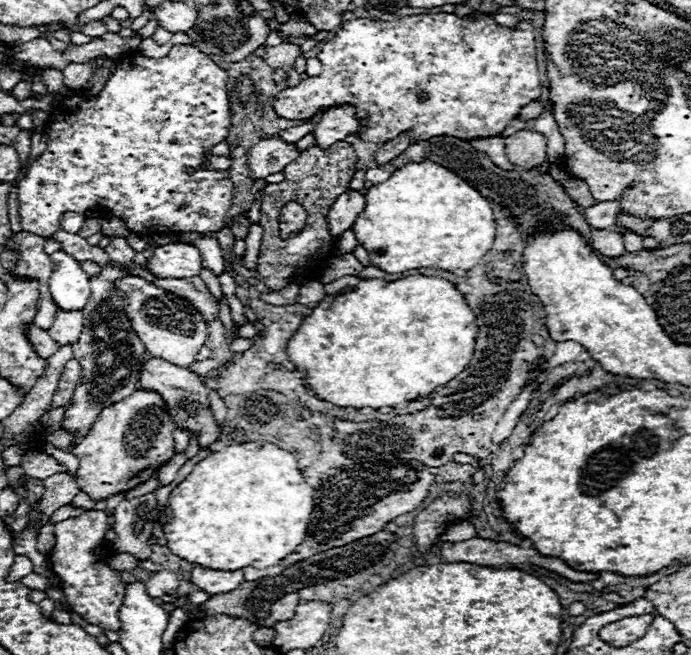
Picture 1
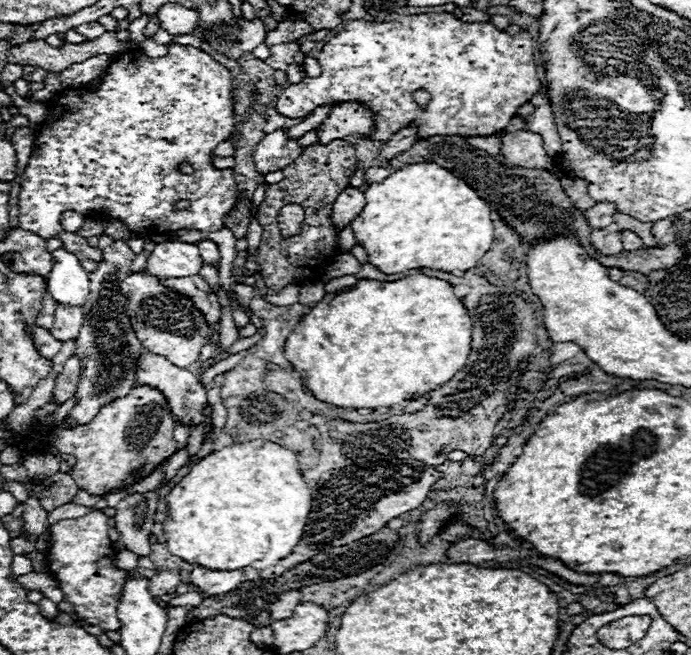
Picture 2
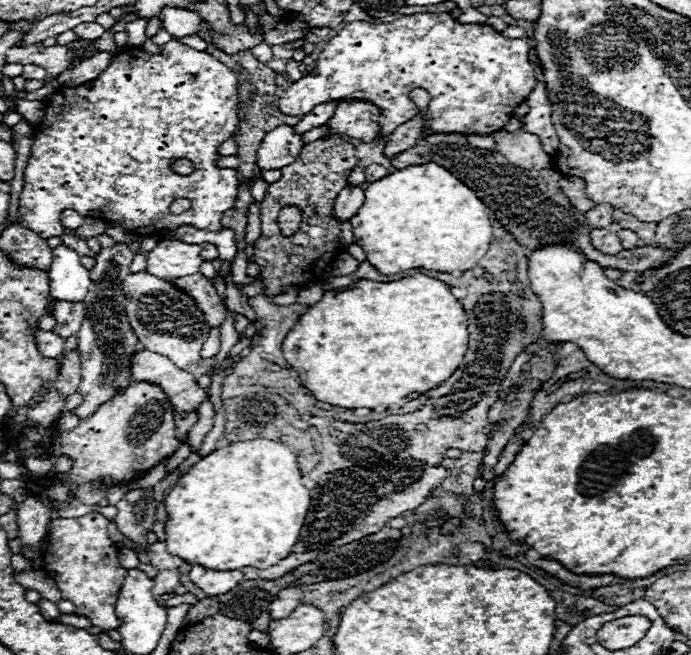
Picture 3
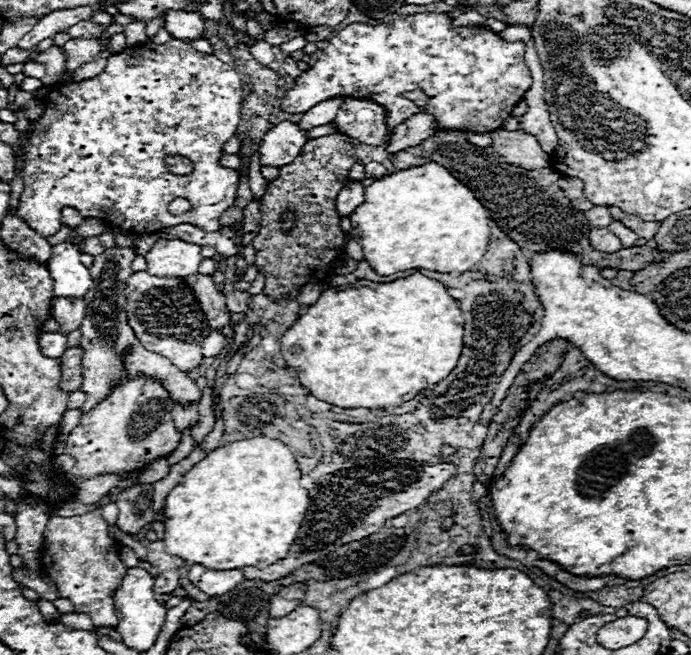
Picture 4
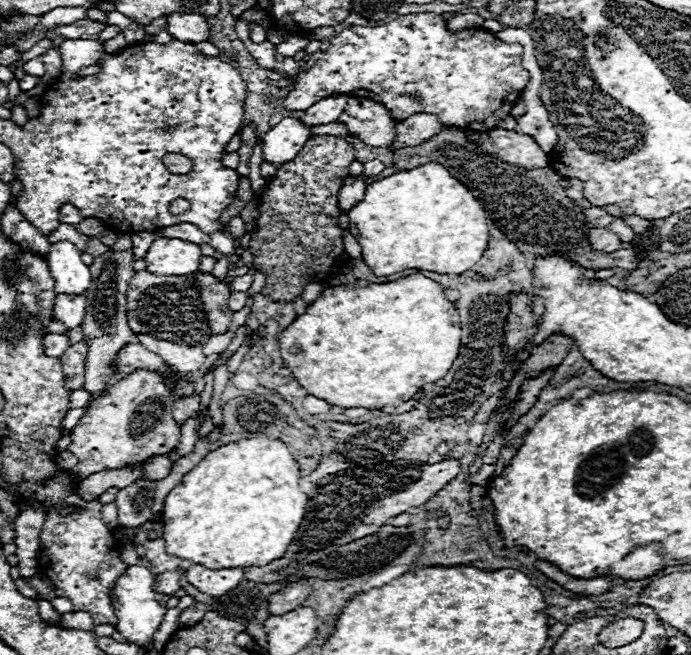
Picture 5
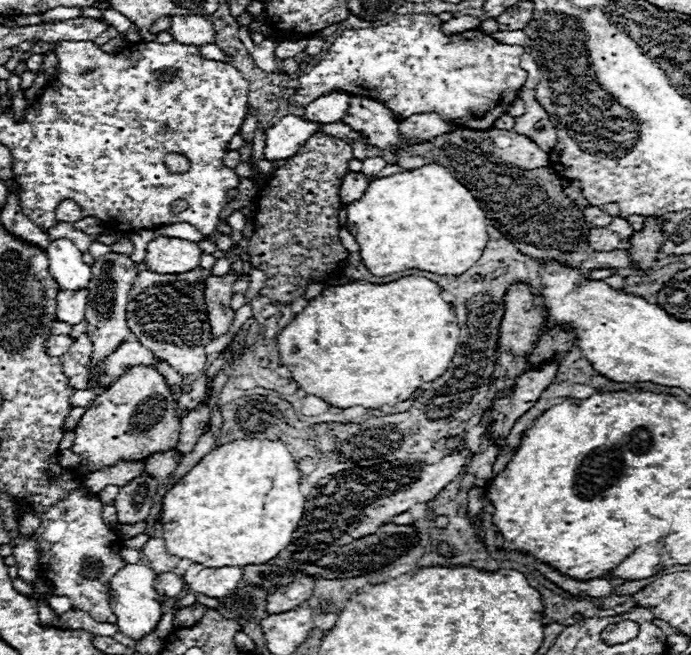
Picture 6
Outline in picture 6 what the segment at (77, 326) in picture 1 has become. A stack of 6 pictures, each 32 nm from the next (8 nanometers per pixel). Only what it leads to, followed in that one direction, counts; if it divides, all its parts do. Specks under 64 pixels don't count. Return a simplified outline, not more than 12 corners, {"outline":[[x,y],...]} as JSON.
{"outline":[[88,288],[58,292],[58,320],[84,320]]}

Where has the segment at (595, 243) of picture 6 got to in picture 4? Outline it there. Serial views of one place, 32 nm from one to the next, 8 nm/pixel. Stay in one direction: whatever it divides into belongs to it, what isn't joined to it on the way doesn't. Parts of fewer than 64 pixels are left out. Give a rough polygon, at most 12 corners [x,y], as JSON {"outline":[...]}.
{"outline":[[606,228],[590,230],[590,244],[600,252],[618,252],[618,236]]}

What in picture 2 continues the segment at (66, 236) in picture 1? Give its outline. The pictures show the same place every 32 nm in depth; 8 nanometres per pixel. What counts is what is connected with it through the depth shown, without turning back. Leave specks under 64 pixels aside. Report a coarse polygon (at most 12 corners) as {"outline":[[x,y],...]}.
{"outline":[[72,232],[58,238],[80,260],[102,258],[102,250],[88,246],[86,238]]}

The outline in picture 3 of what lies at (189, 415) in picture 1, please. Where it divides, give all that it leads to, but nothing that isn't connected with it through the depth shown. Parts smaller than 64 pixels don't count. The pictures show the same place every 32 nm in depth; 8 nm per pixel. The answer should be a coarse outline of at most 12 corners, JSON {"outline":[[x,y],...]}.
{"outline":[[140,348],[134,380],[158,384],[176,410],[196,410],[206,396],[190,372]]}

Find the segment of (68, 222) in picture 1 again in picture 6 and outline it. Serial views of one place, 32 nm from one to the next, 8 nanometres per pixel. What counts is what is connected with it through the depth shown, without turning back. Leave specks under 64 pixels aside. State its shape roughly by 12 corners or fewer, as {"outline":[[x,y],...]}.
{"outline":[[62,200],[56,208],[60,222],[76,222],[82,210],[74,200]]}

